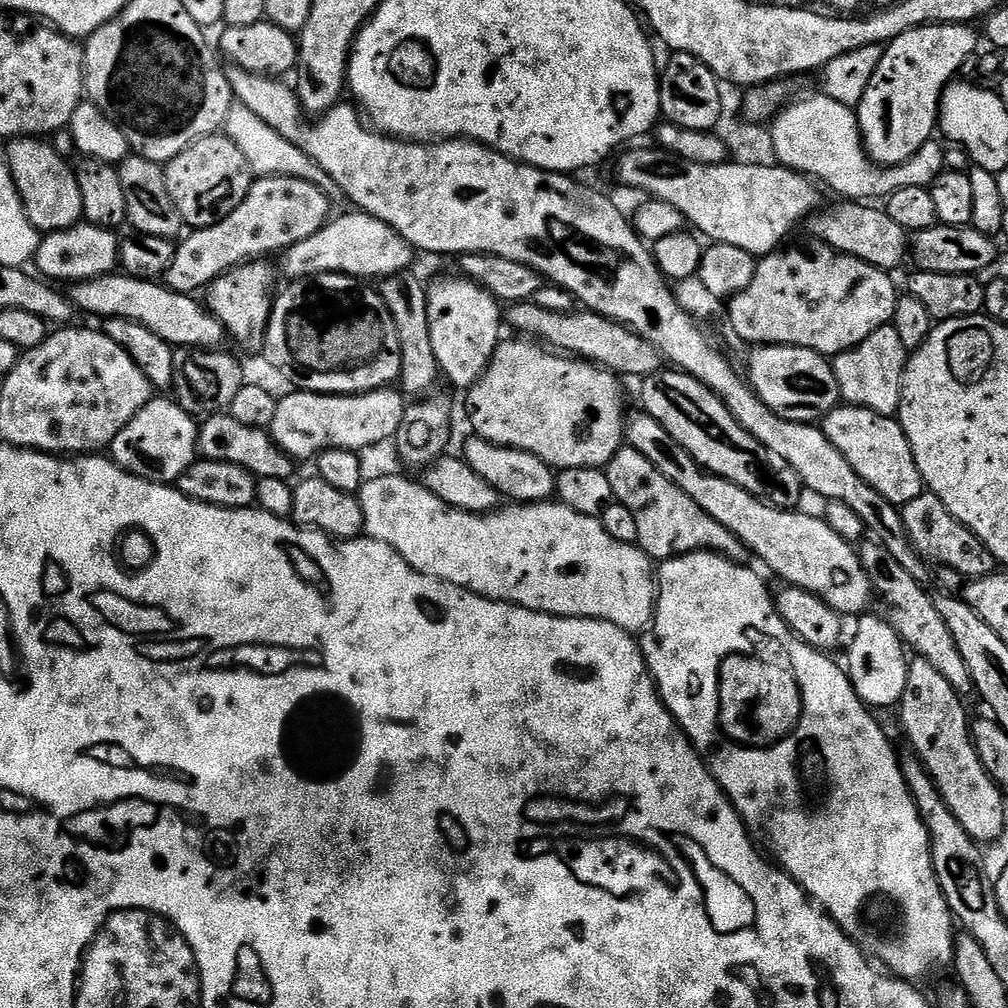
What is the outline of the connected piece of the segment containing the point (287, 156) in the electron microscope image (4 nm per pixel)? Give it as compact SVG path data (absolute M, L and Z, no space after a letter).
M239 102L232 104L225 120L224 134L230 137L231 141L242 151L243 157L251 166L255 177L286 176L298 178L300 181L310 182L311 185L318 186L318 190L326 194L331 205L336 206L336 204L345 203L344 191L334 182L334 178L330 174L326 174L300 147L289 142L288 139L282 138L268 123L262 122L245 104Z

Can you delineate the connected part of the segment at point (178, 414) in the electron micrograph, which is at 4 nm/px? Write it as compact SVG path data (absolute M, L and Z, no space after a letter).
M153 398L145 408L138 410L138 414L134 414L134 418L130 418L130 422L114 438L110 445L110 456L121 468L133 472L143 480L155 480L157 484L171 485L179 481L180 475L198 459L198 424L186 410L180 408L175 399L167 399Z

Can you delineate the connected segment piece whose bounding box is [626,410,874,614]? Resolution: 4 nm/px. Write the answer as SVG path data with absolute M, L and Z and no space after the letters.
M637 410L626 420L626 440L637 448L682 494L690 494L714 522L722 522L748 549L760 555L760 560L776 576L784 579L785 585L801 588L826 602L835 612L864 614L868 603L874 600L872 583L862 570L859 551L846 538L834 534L819 515L807 516L801 510L774 508L752 496L742 486L721 476L714 476L701 469L692 455L654 419L648 412Z

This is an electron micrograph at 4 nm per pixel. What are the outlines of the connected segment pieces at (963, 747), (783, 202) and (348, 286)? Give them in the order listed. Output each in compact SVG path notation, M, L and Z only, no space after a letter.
M919 658L909 659L906 690L898 705L904 736L912 743L912 748L916 751L913 753L922 761L925 770L931 774L932 781L936 783L946 806L950 806L954 818L958 818L958 822L966 830L966 834L977 842L996 842L1006 827L1006 821L1004 821L1006 796L992 781L990 774L978 758L972 741L970 715L968 716L968 712L960 700L963 700L961 693L956 692L954 686L950 686L950 682L946 682L946 678L942 678L942 674L938 674L938 670L934 670L934 666L930 666L930 662Z
M659 146L651 147L623 153L616 168L619 183L670 202L701 237L709 236L707 239L717 244L738 246L738 250L746 250L757 258L769 256L783 245L780 243L795 230L800 219L801 223L821 207L820 188L789 168L735 162L699 164L686 162Z
M323 272L321 276L310 276L306 280L293 280L287 285L284 293L275 297L272 313L268 319L268 329L264 339L263 359L268 359L272 368L277 368L286 379L292 383L291 387L306 392L322 392L325 394L351 394L353 392L373 392L379 388L395 385L400 378L402 370L402 350L398 342L398 330L394 326L394 318L390 318L390 310L384 305L375 287L367 288L367 283L361 282L355 276L347 276L341 272Z

